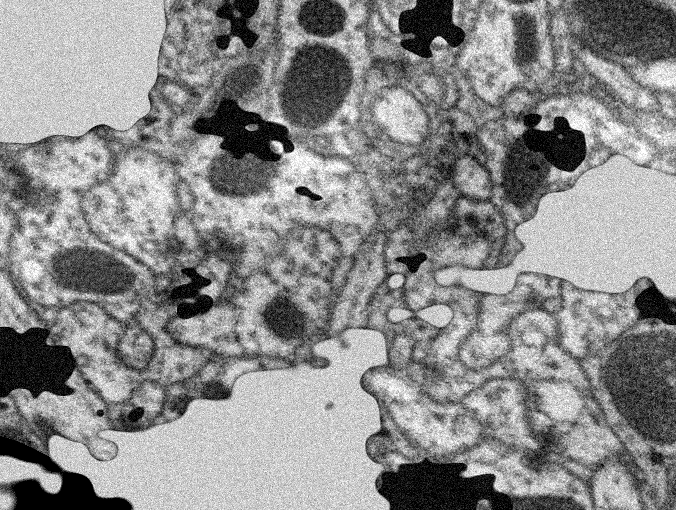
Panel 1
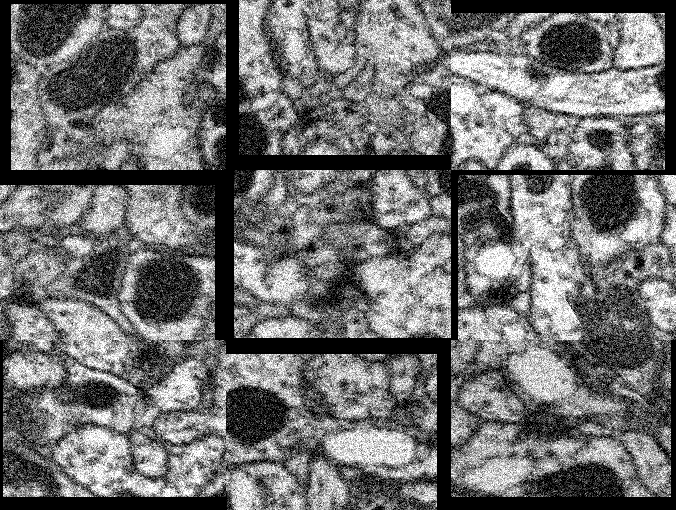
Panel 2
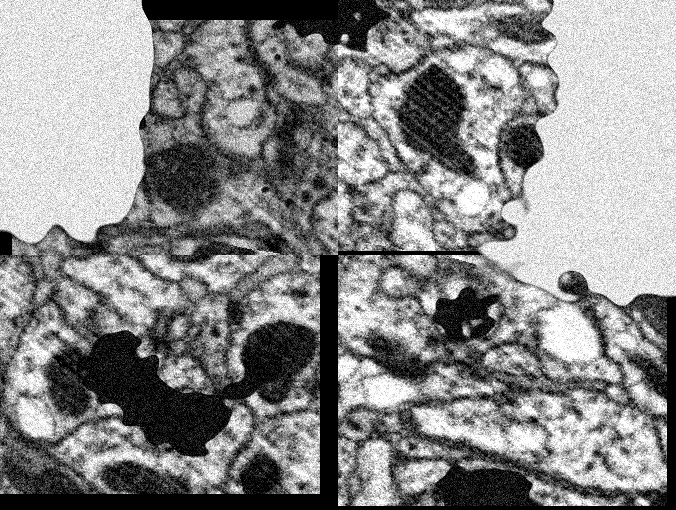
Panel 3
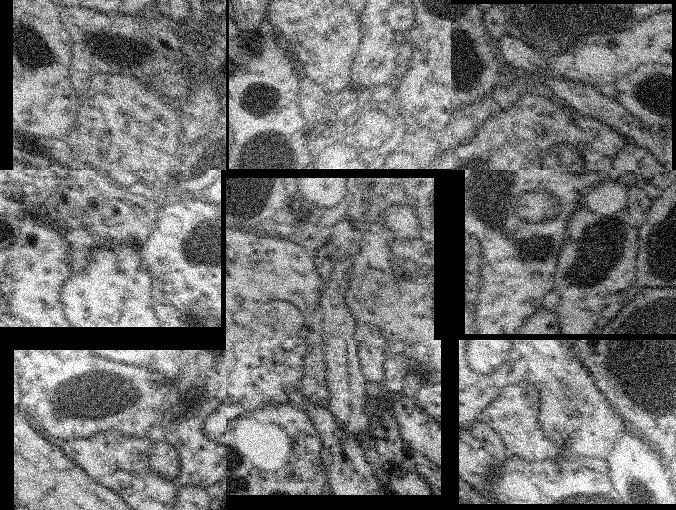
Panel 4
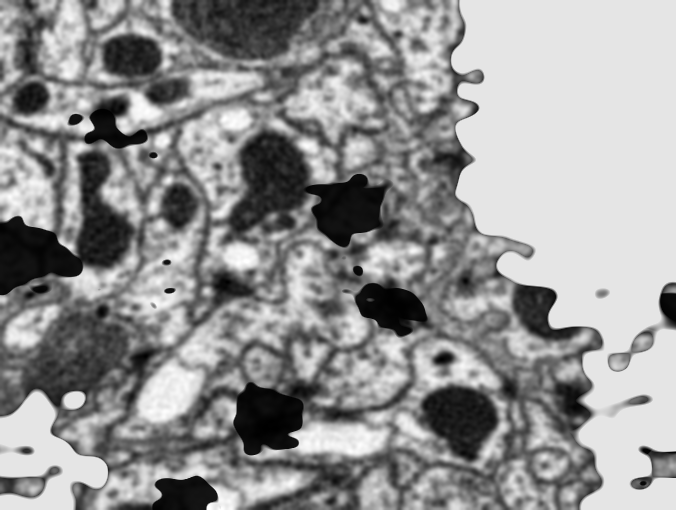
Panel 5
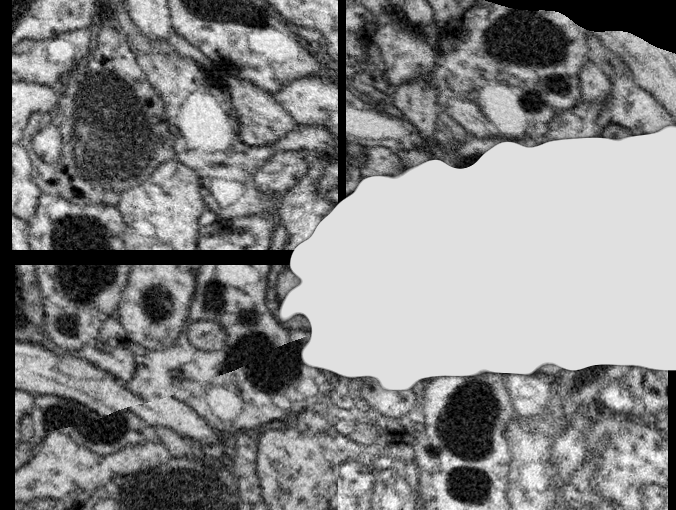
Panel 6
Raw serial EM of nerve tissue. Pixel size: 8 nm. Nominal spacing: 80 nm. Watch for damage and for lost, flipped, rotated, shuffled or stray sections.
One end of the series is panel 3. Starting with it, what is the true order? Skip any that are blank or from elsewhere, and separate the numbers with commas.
3, 5, 2, 6, 1, 4

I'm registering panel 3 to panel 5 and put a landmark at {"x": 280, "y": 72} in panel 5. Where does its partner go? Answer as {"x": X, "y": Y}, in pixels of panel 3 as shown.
{"x": 417, "y": 14}

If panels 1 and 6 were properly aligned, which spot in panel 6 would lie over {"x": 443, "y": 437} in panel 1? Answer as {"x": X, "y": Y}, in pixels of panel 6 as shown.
{"x": 310, "y": 85}

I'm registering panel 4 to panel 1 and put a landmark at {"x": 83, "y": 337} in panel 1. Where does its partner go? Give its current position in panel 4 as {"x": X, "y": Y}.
{"x": 112, "y": 463}

